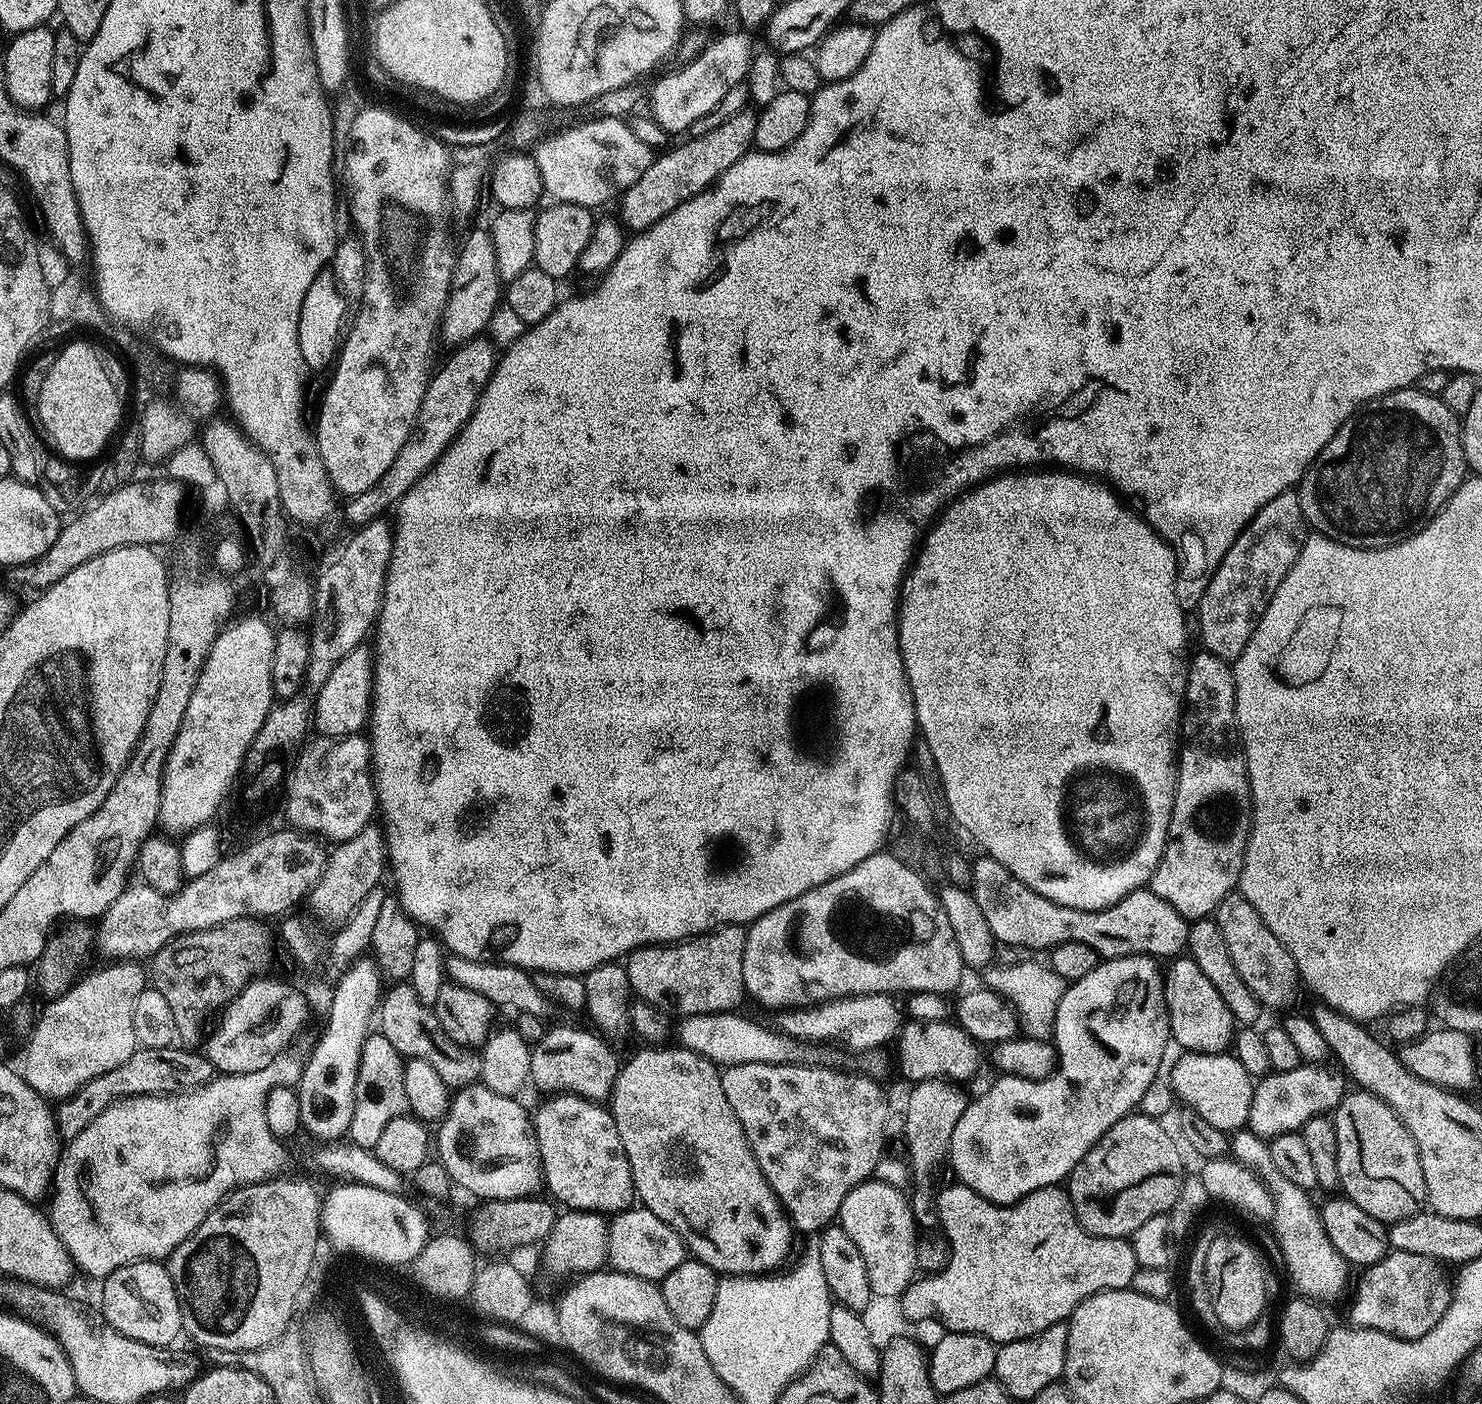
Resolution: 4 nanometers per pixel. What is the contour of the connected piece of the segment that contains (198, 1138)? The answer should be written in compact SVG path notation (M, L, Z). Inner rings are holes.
M282 1054L274 1058L274 1062L262 1066L262 1070L254 1070L254 1074L234 1074L233 1076L217 1075L215 1078L203 1084L201 1088L192 1088L189 1092L178 1092L174 1096L125 1096L123 1100L115 1100L110 1107L102 1110L82 1134L78 1134L73 1140L63 1145L60 1153L60 1161L54 1170L54 1187L50 1192L50 1219L52 1229L62 1238L62 1246L70 1254L70 1258L76 1263L81 1273L93 1276L96 1282L103 1281L105 1276L114 1274L127 1264L133 1264L136 1260L159 1260L171 1256L172 1251L202 1222L208 1213L215 1210L217 1204L235 1192L237 1188L245 1188L247 1184L261 1184L264 1180L274 1180L281 1175L280 1172L288 1164L288 1152L283 1143L277 1140L274 1134L270 1134L270 1126L266 1123L266 1098L270 1090L292 1086L299 1081L302 1067L301 1057L293 1054Z

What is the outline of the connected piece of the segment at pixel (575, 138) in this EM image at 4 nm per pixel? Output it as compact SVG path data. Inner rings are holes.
M614 116L591 118L585 124L576 124L573 128L564 128L554 136L547 135L535 145L534 155L538 174L542 174L542 186L545 193L553 201L562 204L577 204L583 208L599 209L599 204L607 200L615 201L627 188L634 186L642 174L651 166L654 159L654 150L633 135L630 126Z

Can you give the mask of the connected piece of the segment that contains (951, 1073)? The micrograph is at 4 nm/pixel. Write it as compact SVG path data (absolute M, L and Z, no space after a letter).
M909 1019L898 1033L900 1046L900 1072L908 1082L917 1080L938 1080L947 1078L953 1082L965 1082L986 1060L980 1051L981 1045L966 1030L951 1019L938 1022Z

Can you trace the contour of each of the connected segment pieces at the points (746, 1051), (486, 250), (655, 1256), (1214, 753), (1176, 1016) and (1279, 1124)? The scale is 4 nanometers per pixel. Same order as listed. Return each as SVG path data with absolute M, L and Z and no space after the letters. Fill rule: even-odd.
M715 1012L714 1014L694 1014L679 1021L679 1047L690 1050L712 1064L729 1068L746 1062L763 1064L802 1064L809 1058L807 1043L783 1030L767 1028L756 1020L747 1020L736 1012Z
M487 227L476 228L455 253L448 298L438 323L439 339L444 339L451 346L467 344L469 340L477 339L483 333L480 331L491 322L496 307L501 307L501 304L502 281L496 273L492 237Z
M633 1206L624 1212L617 1212L608 1220L608 1254L606 1264L611 1271L622 1274L634 1274L653 1282L664 1279L674 1266L686 1258L686 1249L682 1238L669 1224L662 1222L658 1214L649 1208Z
M1200 650L1196 656L1193 655L1188 661L1188 681L1184 691L1184 706L1182 709L1182 719L1180 722L1179 739L1182 743L1178 748L1178 767L1176 769L1176 793L1174 794L1174 806L1170 814L1170 826L1168 827L1168 841L1164 847L1162 858L1154 870L1150 881L1150 887L1158 898L1166 898L1178 914L1182 914L1185 920L1191 922L1211 917L1219 904L1227 896L1233 895L1237 891L1244 875L1244 851L1250 839L1252 831L1252 781L1250 779L1250 769L1244 760L1243 747L1238 743L1238 729L1236 727L1236 673L1233 665L1227 660L1218 658L1214 654Z
M1176 958L1164 972L1164 1001L1168 1007L1168 1030L1173 1041L1181 1044L1184 1052L1206 1054L1227 1053L1233 1047L1238 1031L1236 1019L1222 1002L1218 990L1191 958Z
M1301 1066L1285 1072L1271 1071L1267 1076L1259 1077L1252 1089L1247 1131L1265 1138L1281 1136L1287 1132L1300 1132L1310 1118L1335 1113L1346 1095L1345 1077L1336 1072L1331 1072L1328 1066Z

